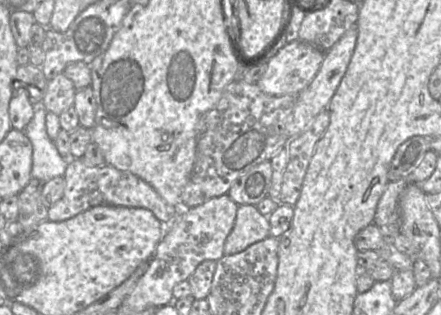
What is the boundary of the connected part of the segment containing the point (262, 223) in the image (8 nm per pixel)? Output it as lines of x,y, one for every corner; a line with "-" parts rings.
239,205
234,226
225,240
224,255
239,253
251,244
264,240
269,236
270,223
268,217
262,215
255,205

